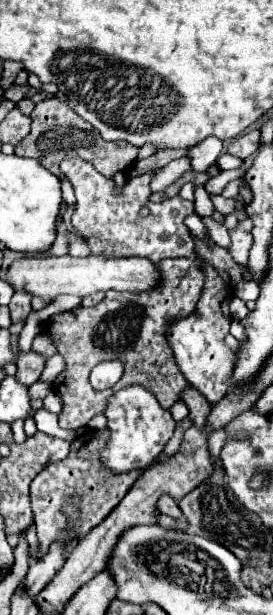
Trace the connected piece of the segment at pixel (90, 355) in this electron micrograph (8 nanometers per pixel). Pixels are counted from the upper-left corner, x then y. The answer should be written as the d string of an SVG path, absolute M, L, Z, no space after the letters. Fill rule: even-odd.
M164 259L158 267L162 271L162 281L156 291L140 295L110 291L96 307L76 307L66 313L56 313L46 323L46 333L52 337L58 353L66 359L66 369L54 381L54 389L60 393L64 403L64 409L58 415L60 427L84 427L94 415L104 411L104 403L116 389L132 383L152 391L164 409L170 409L180 399L180 393L188 383L178 371L174 353L166 341L166 329L172 319L188 317L196 309L206 277L198 259ZM106 359L122 361L124 377L112 389L96 391L90 387L88 377L92 367Z

